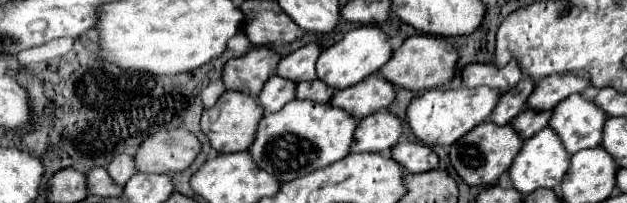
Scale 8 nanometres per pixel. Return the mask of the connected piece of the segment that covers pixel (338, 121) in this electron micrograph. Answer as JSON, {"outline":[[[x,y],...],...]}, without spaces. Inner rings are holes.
{"outline":[[[289,101],[277,113],[265,113],[253,145],[249,153],[259,169],[265,169],[277,181],[293,181],[301,175],[323,169],[335,161],[341,161],[349,153],[349,145],[353,143],[353,131],[357,121],[347,115],[343,109],[331,107],[327,103],[313,101]],[[267,157],[267,163],[265,163]]]}

